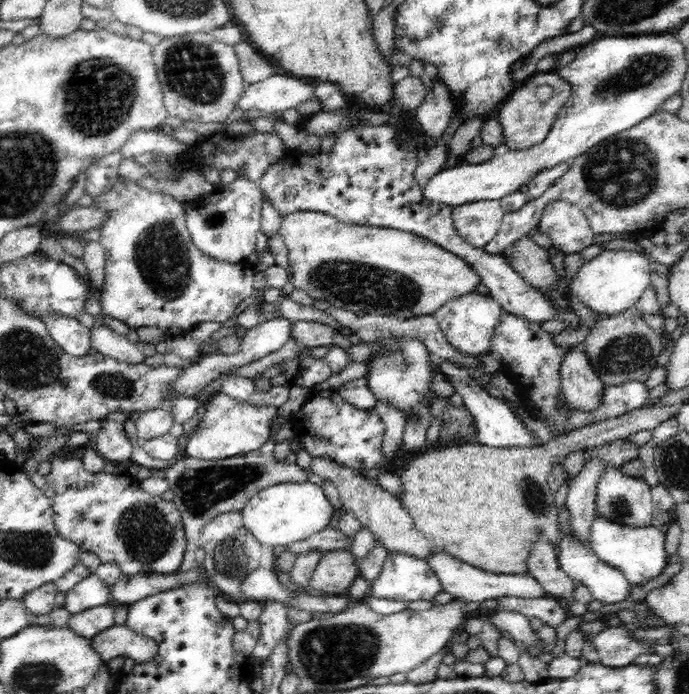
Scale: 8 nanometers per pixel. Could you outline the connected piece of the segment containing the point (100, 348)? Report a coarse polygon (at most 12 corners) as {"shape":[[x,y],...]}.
{"shape":[[108,325],[90,329],[93,351],[132,364],[144,362],[138,344]]}

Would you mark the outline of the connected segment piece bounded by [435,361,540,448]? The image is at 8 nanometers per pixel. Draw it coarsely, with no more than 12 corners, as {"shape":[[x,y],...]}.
{"shape":[[454,363],[452,381],[477,424],[480,444],[538,446],[508,399],[490,395]]}

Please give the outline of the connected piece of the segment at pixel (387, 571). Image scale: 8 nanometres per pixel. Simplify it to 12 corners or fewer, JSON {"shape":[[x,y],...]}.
{"shape":[[390,552],[366,598],[433,601],[443,591],[424,558]]}

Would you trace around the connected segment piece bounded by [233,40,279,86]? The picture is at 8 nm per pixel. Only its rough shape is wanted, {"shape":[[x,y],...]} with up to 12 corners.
{"shape":[[248,41],[233,52],[246,86],[277,76],[277,67]]}

